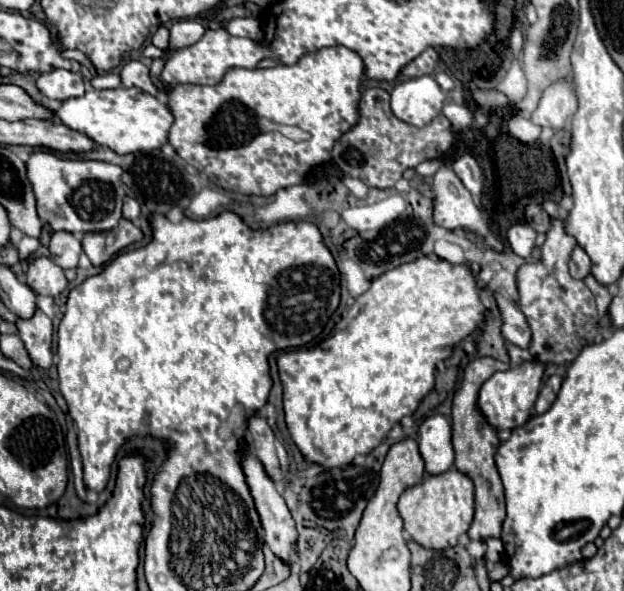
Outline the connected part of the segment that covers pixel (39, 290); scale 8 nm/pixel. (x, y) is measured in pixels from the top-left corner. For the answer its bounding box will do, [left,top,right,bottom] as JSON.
[27,257,65,297]

